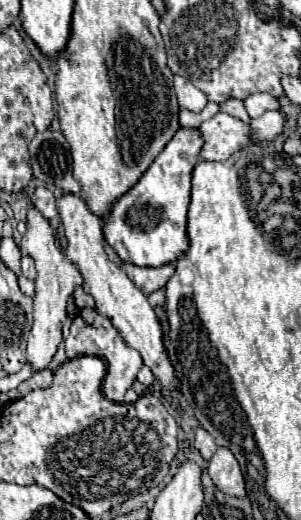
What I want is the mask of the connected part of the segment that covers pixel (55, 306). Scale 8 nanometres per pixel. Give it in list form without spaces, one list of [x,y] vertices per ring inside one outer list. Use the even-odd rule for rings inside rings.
[[[31,208],[27,216],[27,232],[21,240],[21,254],[27,254],[37,264],[37,278],[35,278],[35,296],[33,296],[33,328],[27,340],[27,364],[31,364],[33,372],[45,370],[51,358],[61,344],[61,326],[65,322],[65,304],[67,298],[73,294],[77,286],[83,286],[83,276],[79,274],[77,266],[65,258],[59,250],[55,232],[49,222],[39,214],[39,210]]]

